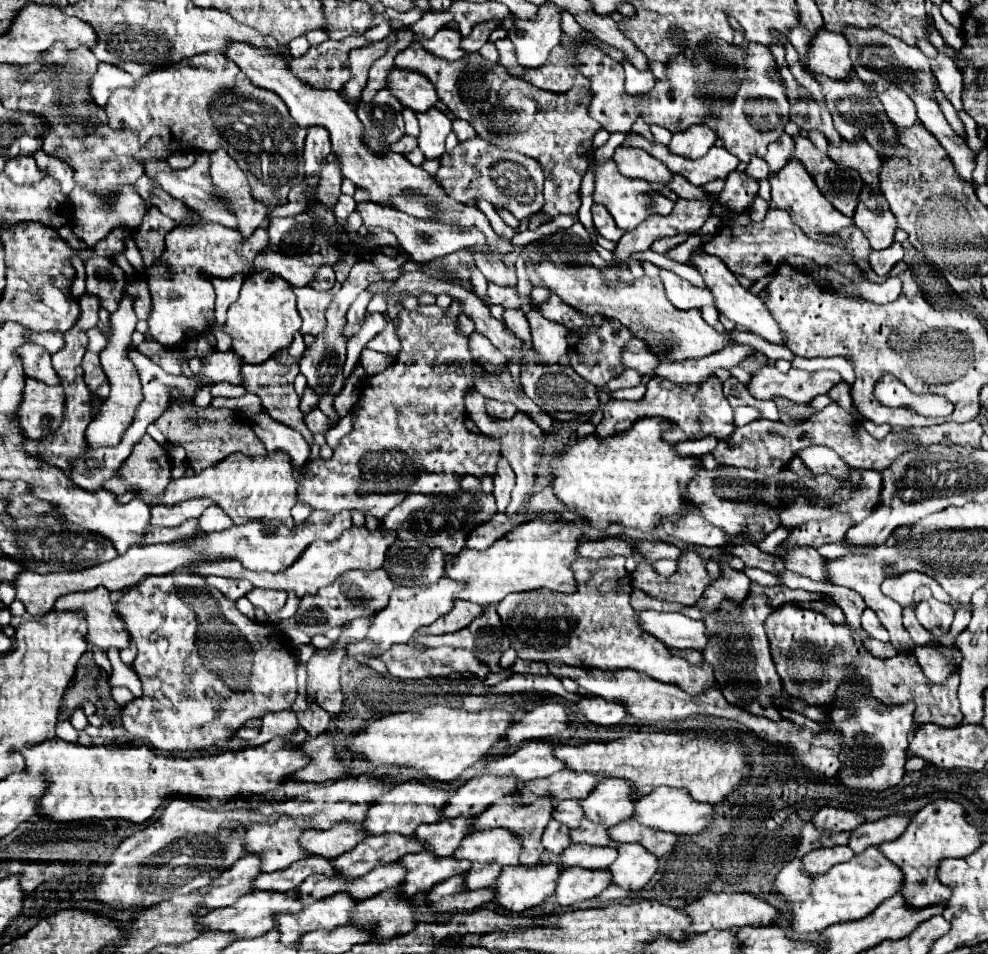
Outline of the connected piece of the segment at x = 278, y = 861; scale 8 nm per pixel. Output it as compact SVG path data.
M280 818L272 824L250 824L246 826L242 846L262 860L260 872L286 870L292 862L306 858L302 846L298 846L298 834L302 832L296 818Z

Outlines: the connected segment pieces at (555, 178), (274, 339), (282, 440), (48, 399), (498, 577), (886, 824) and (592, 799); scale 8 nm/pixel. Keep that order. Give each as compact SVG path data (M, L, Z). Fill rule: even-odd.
M412 42L404 52L400 52L396 56L396 66L410 68L410 70L424 74L434 84L438 98L450 108L450 112L456 118L470 122L470 126L476 130L476 134L482 140L486 140L486 142L490 142L502 150L516 150L516 152L526 154L526 156L530 156L542 164L544 174L546 174L546 184L544 184L546 204L542 208L542 214L530 216L530 220L528 220L530 230L540 228L542 218L546 218L546 216L556 218L560 214L576 214L578 212L578 208L580 208L580 182L588 170L588 162L582 162L582 158L578 158L578 142L584 142L586 138L592 140L594 134L602 128L602 126L598 126L598 122L594 122L594 118L590 118L586 114L586 94L590 94L586 88L574 88L566 94L546 92L546 90L540 90L540 88L536 88L524 80L512 78L504 66L490 64L478 52L474 52L474 86L466 86L466 82L468 82L466 62L442 60L442 58L426 52L420 42Z
M269 272L250 277L240 290L240 298L228 308L224 332L232 336L230 350L238 354L242 362L262 364L278 350L290 346L290 342L294 340L294 330L300 330L302 318L296 308L296 296L288 282L282 282L280 278L270 278Z
M266 412L254 416L254 432L266 444L268 452L286 452L294 468L302 468L310 460L310 446L296 430L274 422Z
M26 378L24 382L26 386L22 392L22 402L16 410L16 418L26 438L40 440L48 432L56 432L62 424L62 386L48 386L34 378Z
M538 518L496 540L488 550L464 548L458 556L452 556L452 564L446 566L444 574L466 584L466 588L458 594L458 600L476 602L482 608L498 604L506 598L506 594L538 588L574 594L576 580L572 576L570 562L576 558L574 550L578 548L578 538L578 526L564 526L560 532L550 534L550 522L546 518Z
M892 814L878 822L864 822L856 830L852 830L848 846L854 850L854 854L860 854L868 846L880 846L884 842L892 842L906 830L908 822L910 822L908 814Z
M618 778L602 780L590 794L580 802L584 816L590 822L612 828L618 822L632 816L634 800L630 798L630 786Z

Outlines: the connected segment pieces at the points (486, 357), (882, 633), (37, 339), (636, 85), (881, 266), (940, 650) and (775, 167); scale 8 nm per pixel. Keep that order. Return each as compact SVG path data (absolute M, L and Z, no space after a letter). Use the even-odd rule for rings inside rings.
M472 332L468 336L468 350L472 354L472 361L474 363L480 364L483 367L486 367L490 364L499 365L502 372L502 362L504 362L504 356L502 352L498 352L488 338L484 338L482 334L478 332ZM479 358L479 359L478 359Z
M868 610L868 622L862 622L862 626L872 638L888 642L888 632L886 632L886 628L882 626L882 622L878 620L878 616L872 610Z
M24 332L28 342L44 346L50 354L58 352L64 346L64 336L62 334L34 334L34 332Z
M623 62L623 67L625 71L626 82L625 88L628 94L642 94L646 90L650 90L650 86L654 86L656 78L652 72L640 72L636 68L628 63Z
M894 242L890 248L886 248L886 250L872 250L870 252L870 256L868 256L868 264L870 264L870 268L878 274L878 276L886 276L890 270L892 270L892 266L897 264L904 257L904 248L902 244L898 244L898 242Z
M926 646L926 648L914 648L914 656L918 658L918 664L922 666L924 674L932 680L942 680L950 670L960 666L962 654L956 648L944 648L944 646Z
M790 138L790 144L768 150L768 154L764 156L764 160L768 162L772 174L776 174L776 172L778 172L778 170L788 162L788 158L792 156L792 150L794 150L794 140L792 140L792 138Z

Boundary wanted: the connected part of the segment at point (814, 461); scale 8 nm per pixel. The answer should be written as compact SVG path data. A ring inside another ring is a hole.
M810 446L802 450L800 460L814 472L814 474L828 474L838 482L848 480L850 468L834 454L834 450L826 450L824 446Z

